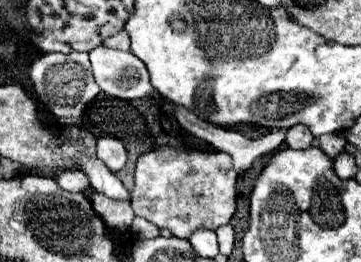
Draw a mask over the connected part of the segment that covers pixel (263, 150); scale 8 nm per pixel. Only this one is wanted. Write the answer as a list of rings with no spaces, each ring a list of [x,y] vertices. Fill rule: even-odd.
[[[176,106],[176,120],[186,132],[206,140],[210,146],[214,146],[220,152],[228,152],[234,160],[234,170],[238,174],[244,174],[246,170],[250,170],[252,162],[258,156],[274,152],[286,140],[286,130],[284,128],[282,130],[272,130],[272,132],[264,134],[262,138],[252,140],[252,138],[246,138],[240,132],[226,130],[226,128],[220,128],[220,126],[212,126],[212,124],[200,120],[190,110],[184,110],[182,106]]]

